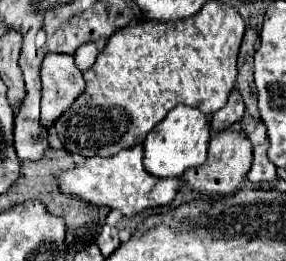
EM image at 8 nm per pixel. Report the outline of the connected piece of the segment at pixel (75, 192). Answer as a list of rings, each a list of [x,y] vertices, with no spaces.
[[[143,146],[121,150],[115,156],[93,156],[85,158],[85,162],[77,164],[71,170],[59,170],[55,174],[59,192],[83,202],[89,202],[93,208],[109,208],[109,210],[119,210],[123,216],[131,218],[147,208],[157,208],[157,206],[167,206],[175,198],[181,180],[179,178],[165,178],[157,180],[145,172],[141,166],[143,160]]]

